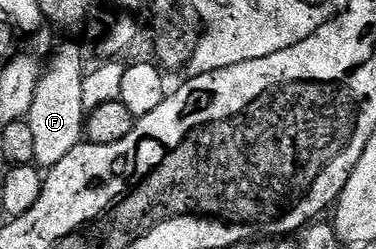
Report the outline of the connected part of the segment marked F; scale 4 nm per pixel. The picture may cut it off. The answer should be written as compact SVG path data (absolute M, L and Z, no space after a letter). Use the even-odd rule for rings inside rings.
M62 45L54 57L54 70L47 72L38 83L34 92L34 102L28 114L32 135L36 138L35 162L39 166L49 167L60 163L72 147L83 144L84 118L87 111L84 107L82 80L82 53L74 45Z

